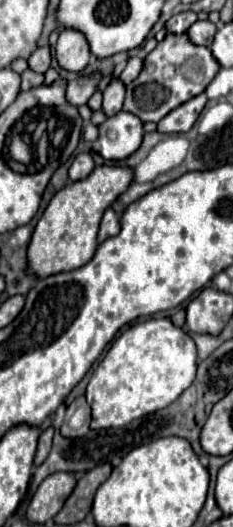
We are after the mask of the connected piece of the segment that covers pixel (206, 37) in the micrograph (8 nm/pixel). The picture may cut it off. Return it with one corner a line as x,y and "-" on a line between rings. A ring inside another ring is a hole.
205,19
205,21
195,21
195,23
189,27
187,33
189,33
189,37
191,37
191,41
193,41
195,45
211,47
215,31
217,31
215,23
211,23
209,19

